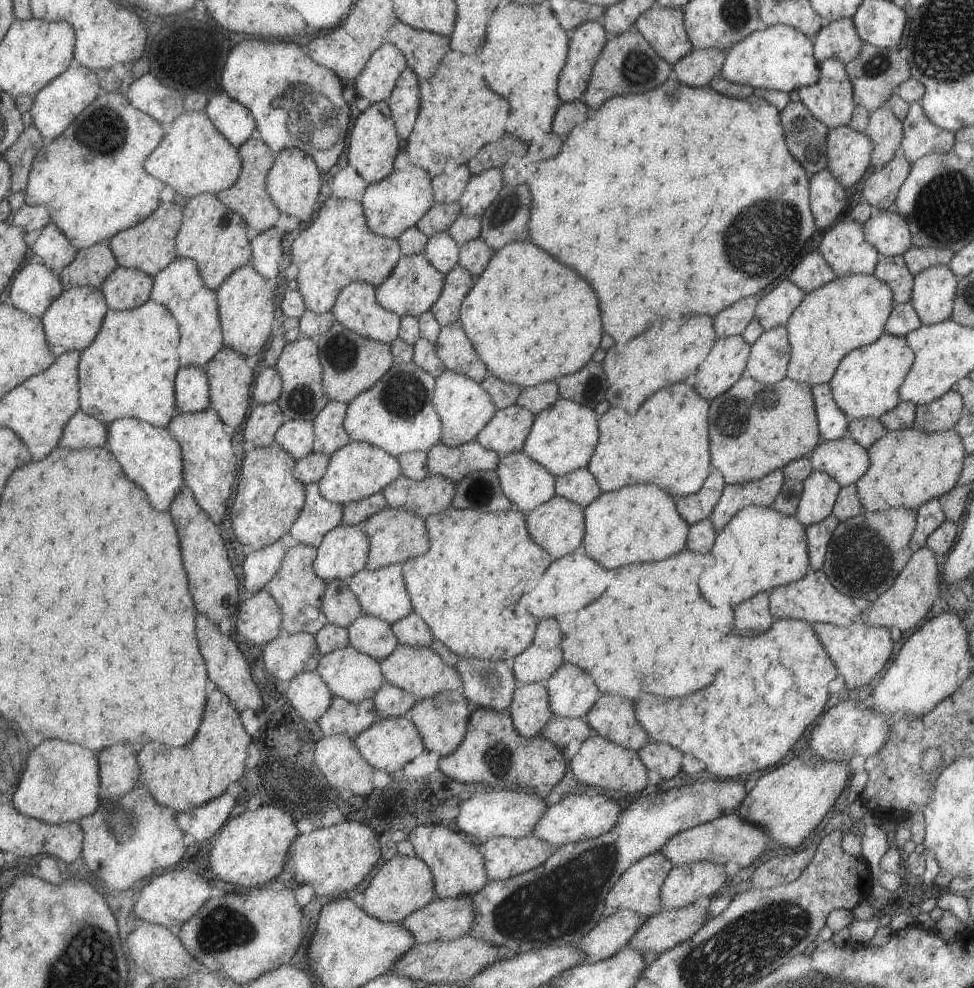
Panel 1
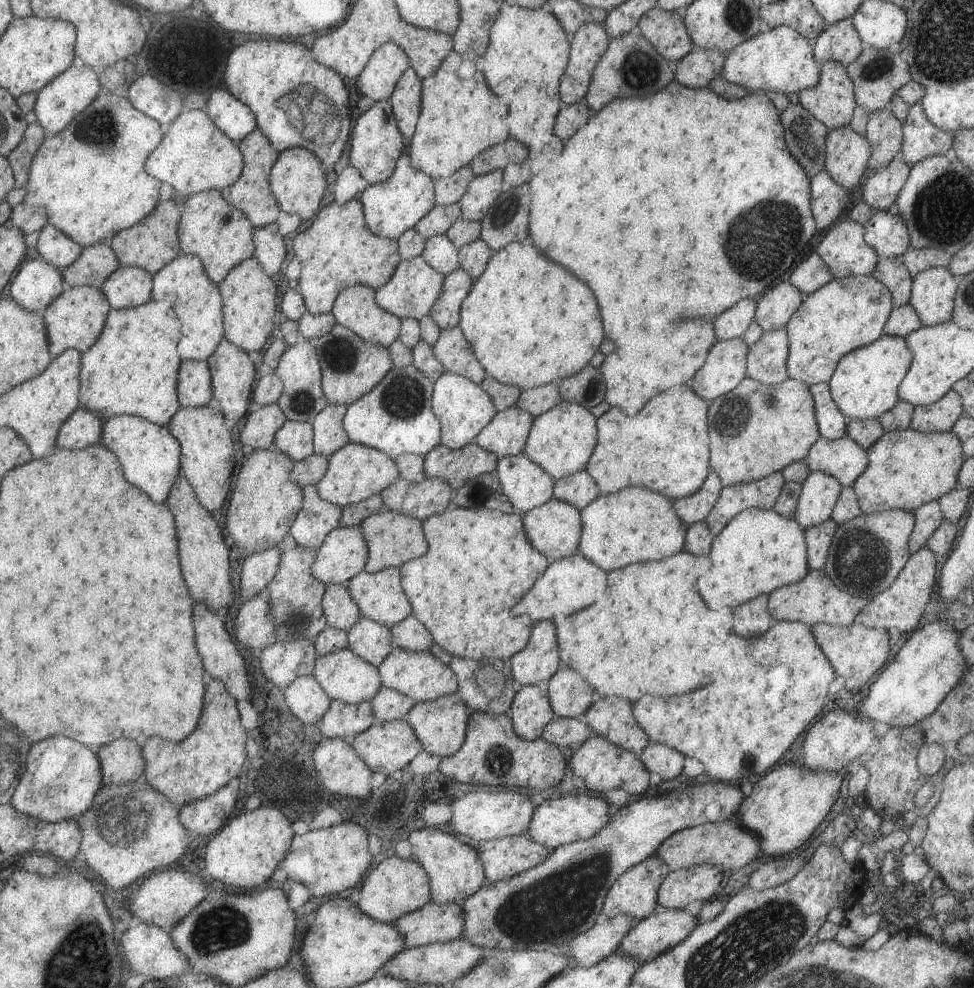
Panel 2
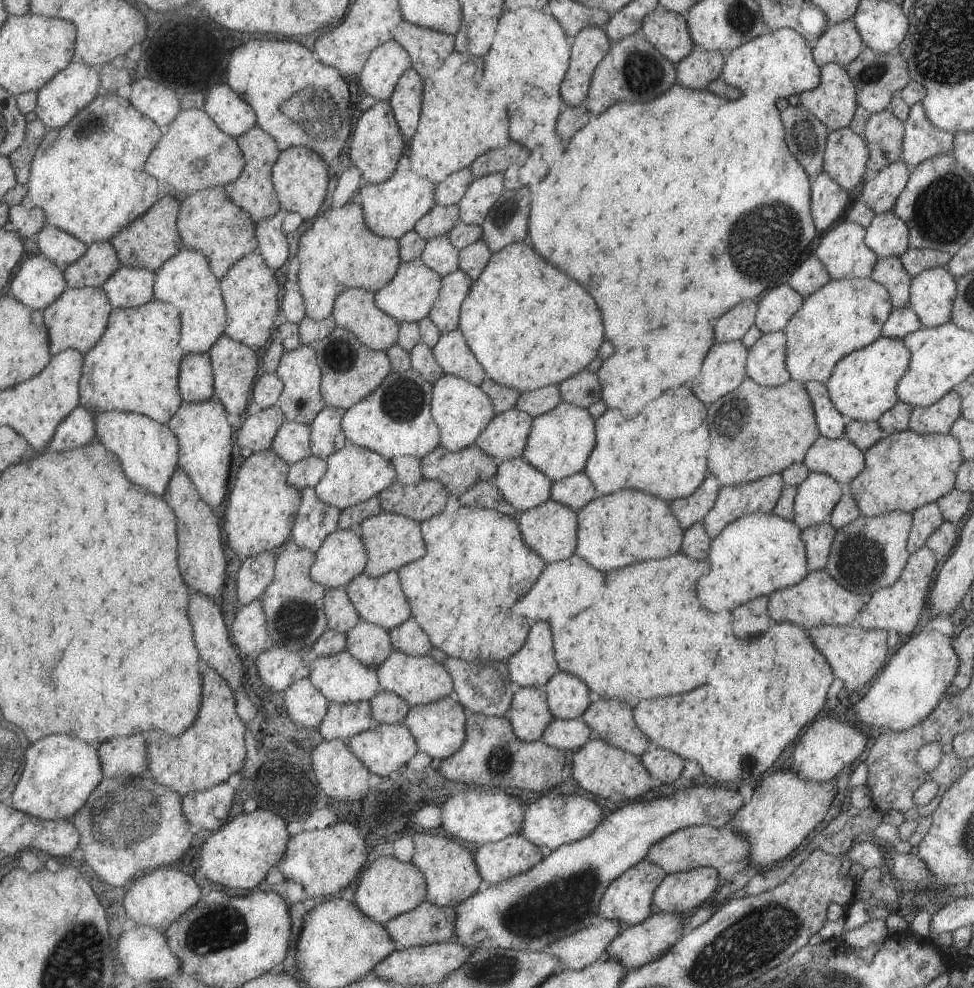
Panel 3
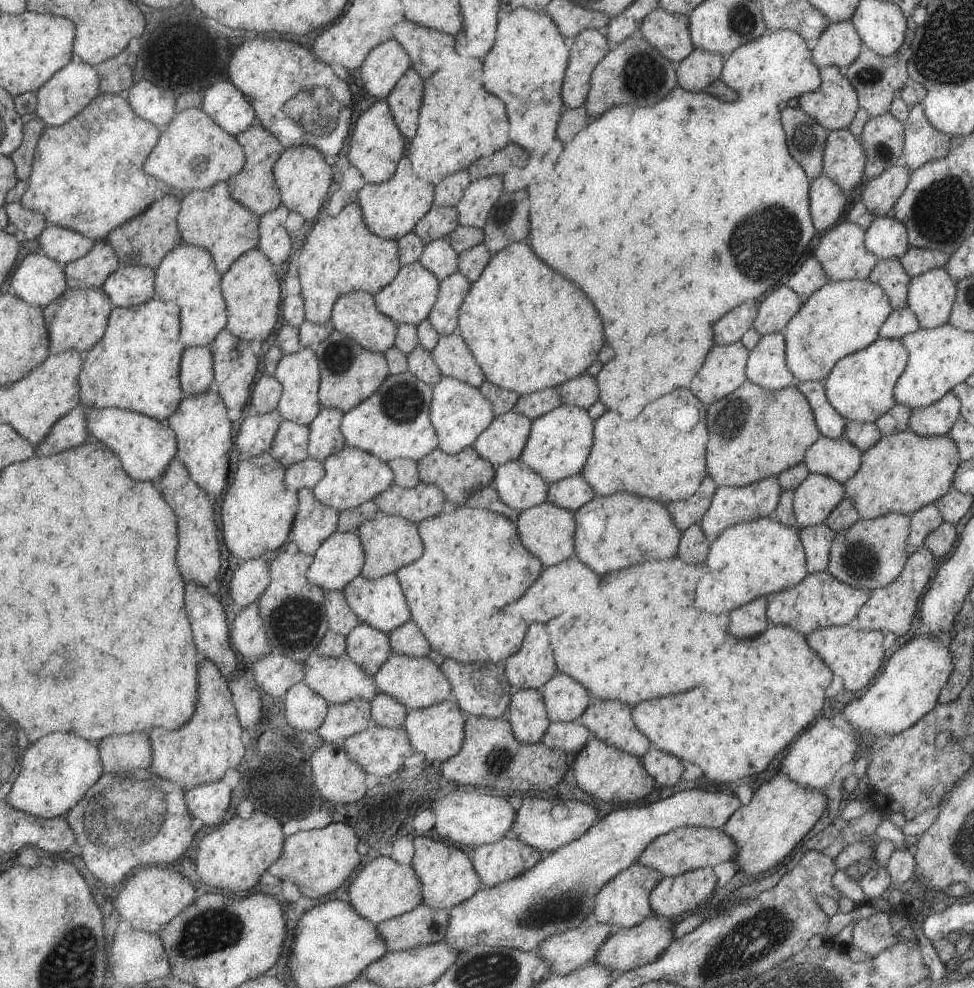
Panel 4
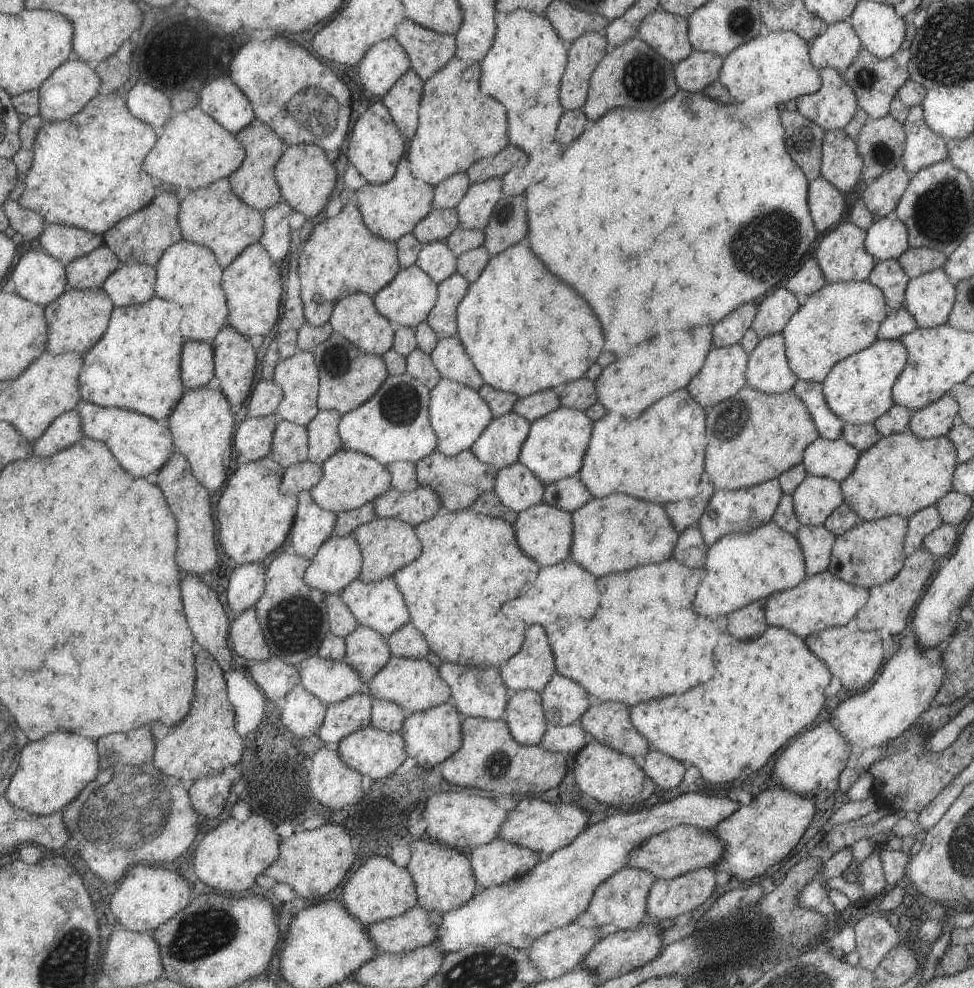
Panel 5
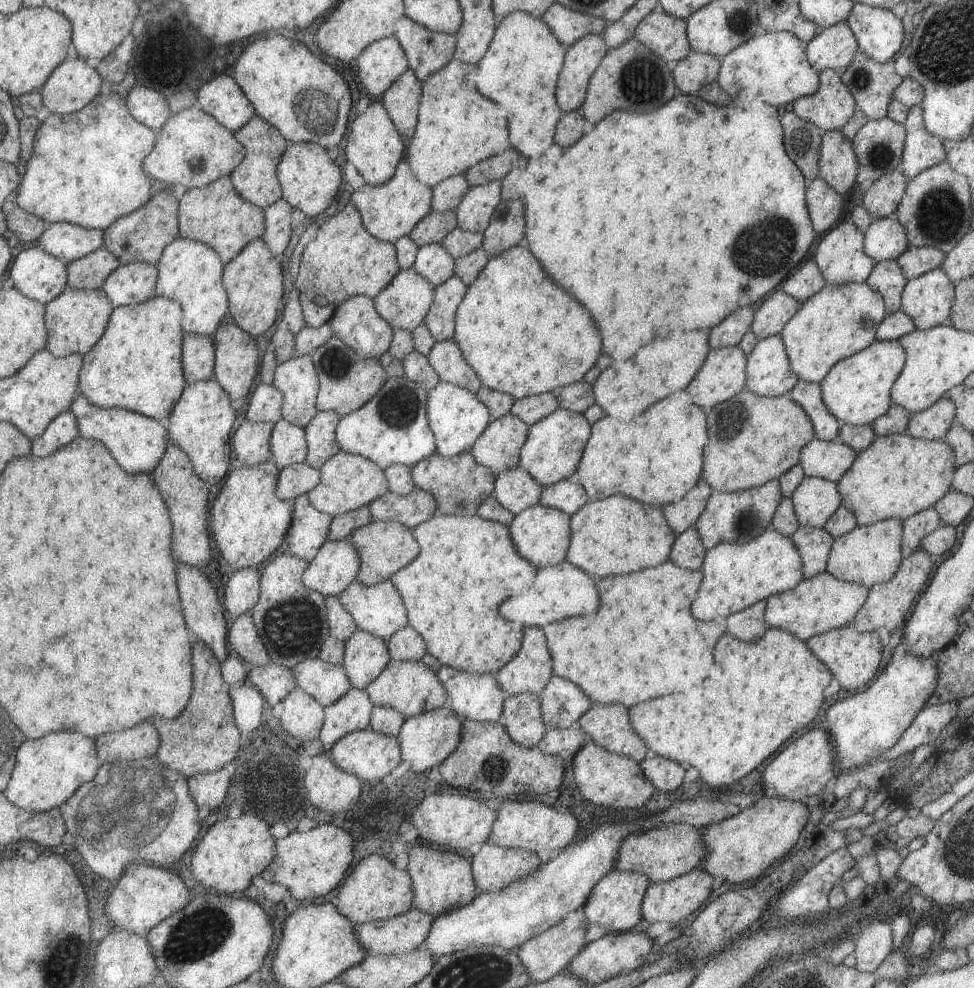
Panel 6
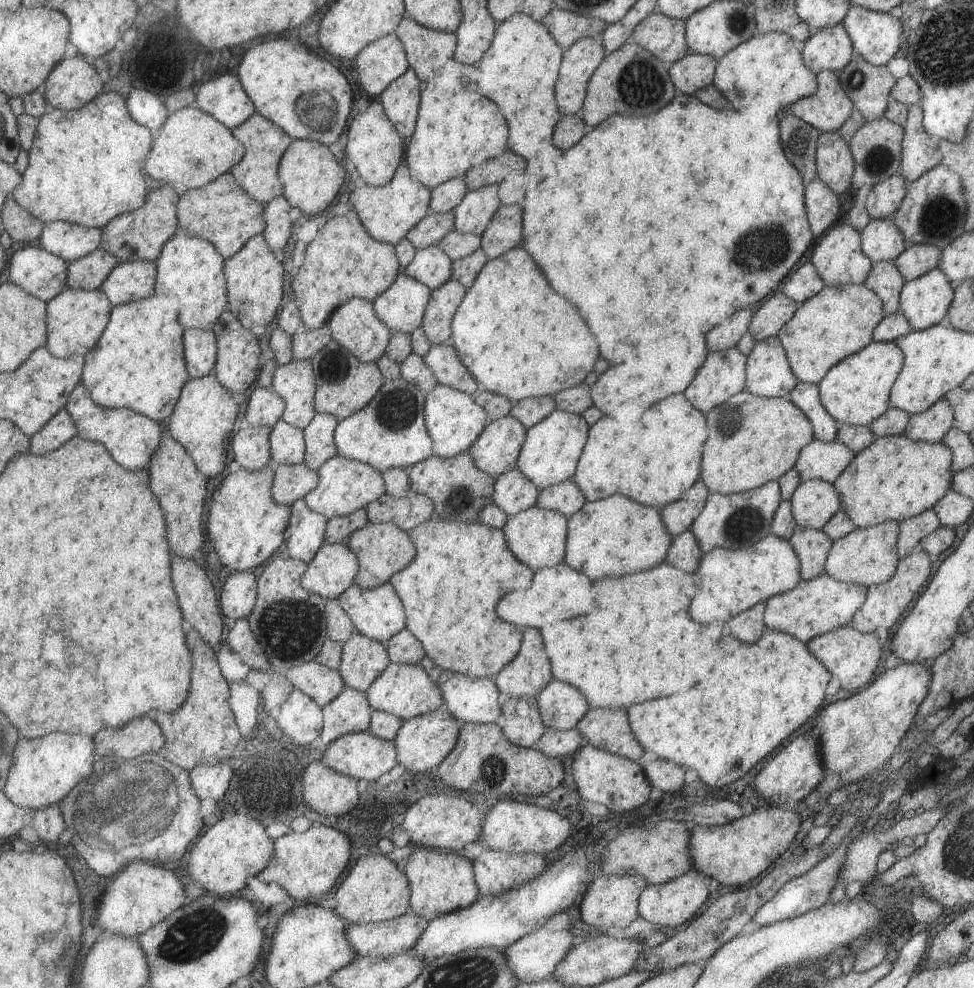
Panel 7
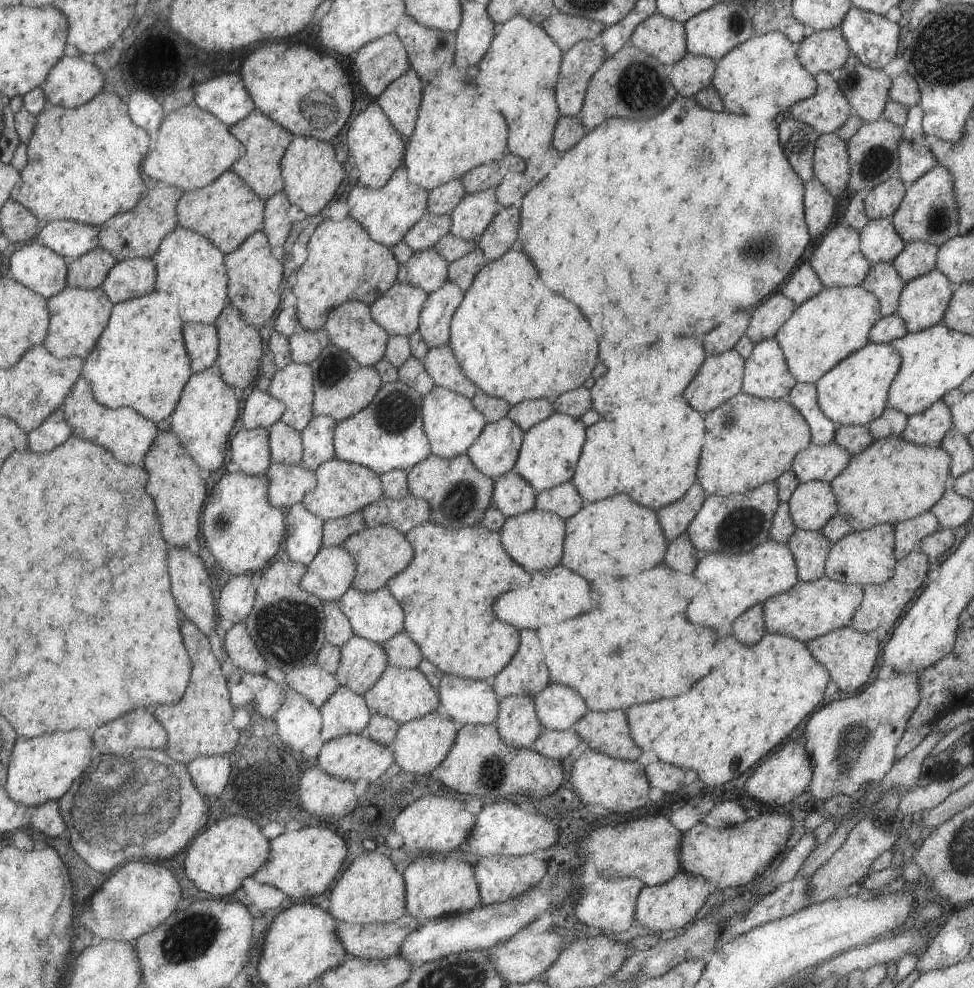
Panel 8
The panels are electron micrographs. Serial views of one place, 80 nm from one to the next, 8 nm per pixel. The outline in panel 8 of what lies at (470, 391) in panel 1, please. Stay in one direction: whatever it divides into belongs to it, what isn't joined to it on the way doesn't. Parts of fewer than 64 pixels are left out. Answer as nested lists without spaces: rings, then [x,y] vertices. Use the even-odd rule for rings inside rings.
[[[437,385],[422,395],[421,416],[423,432],[430,446],[430,454],[442,459],[465,453],[487,423],[485,417],[473,408],[468,398]]]

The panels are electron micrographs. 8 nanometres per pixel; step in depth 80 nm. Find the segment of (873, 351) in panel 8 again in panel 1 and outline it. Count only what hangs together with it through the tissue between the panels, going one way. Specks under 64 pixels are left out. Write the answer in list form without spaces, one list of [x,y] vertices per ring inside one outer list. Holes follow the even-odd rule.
[[[881,334],[868,346],[855,348],[837,364],[828,384],[835,405],[848,419],[877,418],[900,402],[899,388],[913,365],[914,355],[904,337]]]

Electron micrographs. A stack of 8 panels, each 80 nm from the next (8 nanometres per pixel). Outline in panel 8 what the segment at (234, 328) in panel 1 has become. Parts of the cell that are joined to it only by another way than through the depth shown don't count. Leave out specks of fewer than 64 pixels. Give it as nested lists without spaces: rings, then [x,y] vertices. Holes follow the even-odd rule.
[[[261,230],[247,237],[237,250],[226,254],[226,265],[230,276],[230,302],[241,311],[248,325],[256,326],[258,329],[277,310],[279,284],[283,278],[281,262],[271,256],[269,245],[267,235]]]

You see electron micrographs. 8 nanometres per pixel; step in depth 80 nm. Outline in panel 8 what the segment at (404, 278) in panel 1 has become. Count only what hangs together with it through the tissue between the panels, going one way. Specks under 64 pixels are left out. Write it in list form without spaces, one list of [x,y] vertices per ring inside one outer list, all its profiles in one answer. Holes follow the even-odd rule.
[[[395,282],[370,304],[371,318],[390,336],[408,337],[418,327],[420,310],[427,295],[420,288]]]

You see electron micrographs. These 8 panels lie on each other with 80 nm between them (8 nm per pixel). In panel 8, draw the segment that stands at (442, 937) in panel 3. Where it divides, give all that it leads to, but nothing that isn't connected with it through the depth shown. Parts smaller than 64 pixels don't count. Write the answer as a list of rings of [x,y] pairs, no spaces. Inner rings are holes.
[[[409,914],[390,923],[358,925],[336,921],[334,933],[347,956],[358,959],[384,959],[398,954],[401,942],[419,923]]]

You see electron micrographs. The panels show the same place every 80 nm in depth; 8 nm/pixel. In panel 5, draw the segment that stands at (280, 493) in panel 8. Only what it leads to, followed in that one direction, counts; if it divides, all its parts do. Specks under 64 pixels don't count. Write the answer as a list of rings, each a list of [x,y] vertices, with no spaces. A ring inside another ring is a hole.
[[[303,461],[292,464],[283,470],[279,490],[285,495],[296,495],[301,491],[308,491],[321,480],[320,465]]]

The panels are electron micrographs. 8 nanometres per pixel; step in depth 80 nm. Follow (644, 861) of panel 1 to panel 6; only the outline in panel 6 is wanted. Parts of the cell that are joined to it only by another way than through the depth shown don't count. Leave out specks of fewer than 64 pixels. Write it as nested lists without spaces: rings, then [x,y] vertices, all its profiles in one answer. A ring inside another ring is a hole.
[[[612,868],[591,888],[589,896],[582,906],[584,916],[589,923],[595,922],[612,932],[629,931],[642,917],[641,901],[649,885],[649,879],[644,874],[635,871],[616,871]]]

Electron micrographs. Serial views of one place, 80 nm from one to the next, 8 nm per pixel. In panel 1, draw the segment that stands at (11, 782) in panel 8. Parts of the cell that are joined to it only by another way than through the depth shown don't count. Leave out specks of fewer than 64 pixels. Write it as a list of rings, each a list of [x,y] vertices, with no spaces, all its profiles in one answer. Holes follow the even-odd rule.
[[[53,739],[42,742],[38,747],[31,749],[28,768],[25,769],[12,803],[25,816],[60,825],[61,823],[80,821],[82,818],[95,814],[102,804],[101,789],[99,754],[79,743]]]

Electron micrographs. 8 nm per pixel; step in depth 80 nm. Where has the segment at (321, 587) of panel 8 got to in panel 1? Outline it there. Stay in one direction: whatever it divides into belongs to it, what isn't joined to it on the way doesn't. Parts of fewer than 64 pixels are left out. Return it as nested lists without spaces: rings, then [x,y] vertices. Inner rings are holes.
[[[338,525],[323,536],[316,549],[313,573],[325,582],[349,580],[365,568],[368,551],[369,540],[356,525]]]

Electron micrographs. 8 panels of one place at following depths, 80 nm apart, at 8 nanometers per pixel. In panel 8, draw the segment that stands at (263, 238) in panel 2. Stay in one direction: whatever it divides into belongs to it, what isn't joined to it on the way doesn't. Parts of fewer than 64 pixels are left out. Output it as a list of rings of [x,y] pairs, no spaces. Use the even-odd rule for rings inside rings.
[[[284,191],[275,193],[264,200],[264,228],[262,231],[267,235],[268,243],[279,251],[289,234],[291,223],[287,216],[289,206],[290,202]]]

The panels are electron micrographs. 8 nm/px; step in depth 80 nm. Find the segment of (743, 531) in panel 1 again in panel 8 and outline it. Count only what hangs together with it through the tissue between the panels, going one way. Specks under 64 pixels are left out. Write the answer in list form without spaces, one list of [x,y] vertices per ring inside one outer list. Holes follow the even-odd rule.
[[[769,538],[743,554],[703,554],[692,575],[707,588],[707,592],[699,590],[690,600],[685,618],[695,626],[713,628],[719,636],[729,635],[731,623],[750,606],[763,604],[770,596],[789,590],[798,581],[797,567],[787,545]]]

